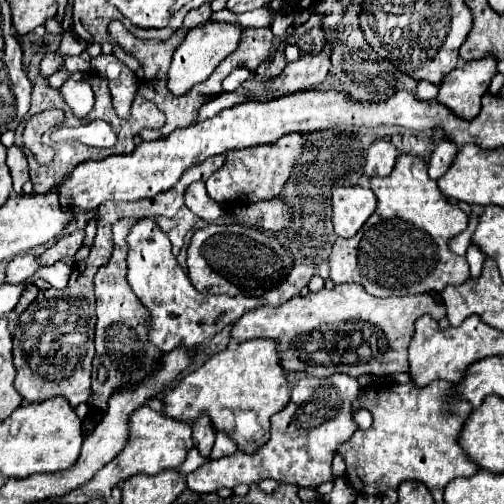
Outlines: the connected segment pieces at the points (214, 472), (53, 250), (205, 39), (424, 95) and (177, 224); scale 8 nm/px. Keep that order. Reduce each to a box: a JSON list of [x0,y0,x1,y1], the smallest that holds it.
[[186,374,360,494],[38,230,84,266],[166,22,242,96],[416,80,438,102],[155,206,198,254]]

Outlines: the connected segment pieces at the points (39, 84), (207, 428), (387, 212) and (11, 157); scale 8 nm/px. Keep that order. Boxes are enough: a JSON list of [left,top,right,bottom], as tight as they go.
[[26,42,82,126],[192,416,216,458],[330,154,470,298],[8,146,28,192]]

